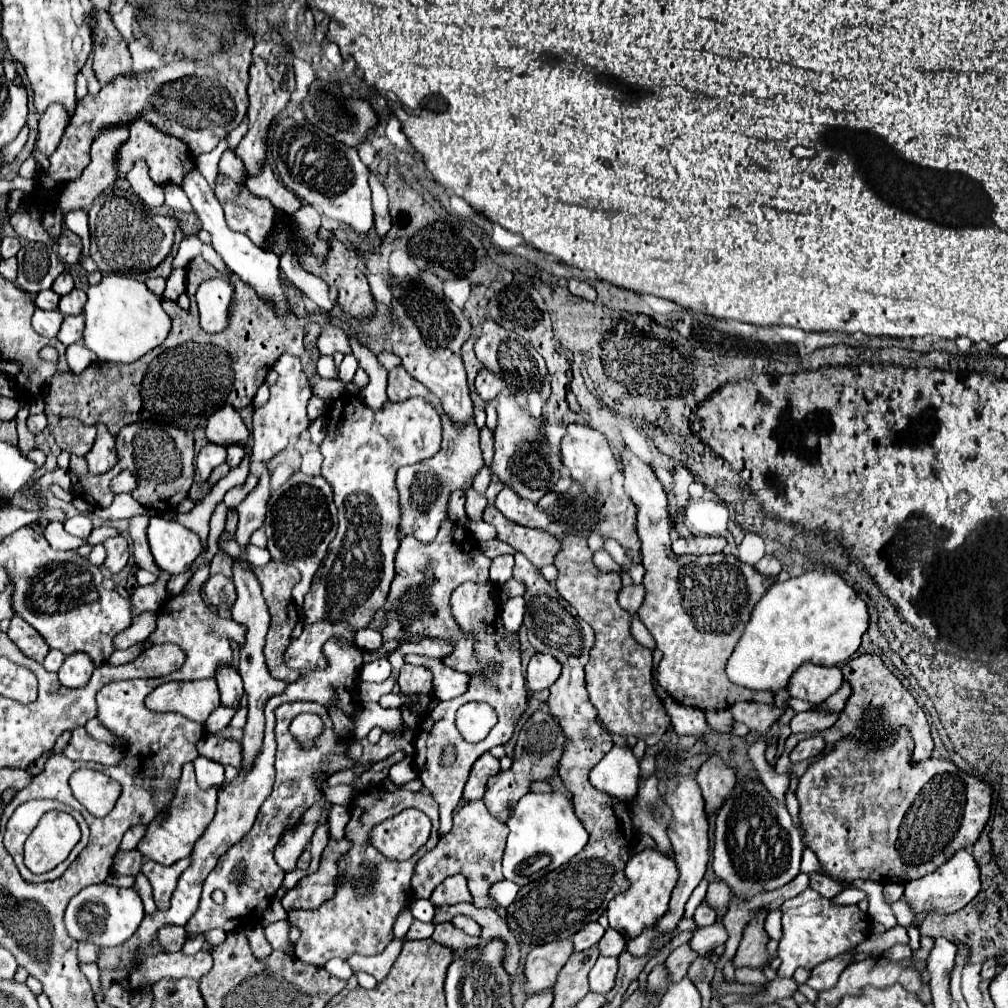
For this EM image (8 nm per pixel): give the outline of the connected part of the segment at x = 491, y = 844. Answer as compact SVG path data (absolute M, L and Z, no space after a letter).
M484 801L466 803L454 815L454 825L448 831L448 835L444 833L438 845L416 863L414 875L412 875L414 897L430 897L430 893L436 889L440 881L444 881L450 875L460 873L468 879L470 893L474 897L474 907L478 909L488 907L488 909L498 911L500 905L490 897L490 887L504 879L500 863L502 863L504 847L506 847L506 837L508 837L508 825L500 821L498 817L494 817L486 809Z

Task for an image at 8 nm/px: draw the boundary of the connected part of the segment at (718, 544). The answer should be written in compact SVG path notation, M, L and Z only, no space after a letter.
M678 537L672 541L672 551L676 555L704 555L722 553L726 547L724 537Z

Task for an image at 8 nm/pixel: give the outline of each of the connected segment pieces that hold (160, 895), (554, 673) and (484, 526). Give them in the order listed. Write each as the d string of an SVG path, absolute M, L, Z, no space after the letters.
M180 859L170 867L164 867L156 861L146 861L142 865L142 873L148 877L148 881L152 885L154 901L160 911L166 911L170 907L170 897L176 887L176 879L188 865L190 865L190 859Z
M536 653L530 659L526 671L526 685L532 693L548 689L558 677L560 677L560 665L556 663L556 659L552 659L552 655Z
M478 521L478 523L470 523L470 531L474 533L474 537L478 541L488 541L496 537L496 529L492 525L488 525L486 521Z

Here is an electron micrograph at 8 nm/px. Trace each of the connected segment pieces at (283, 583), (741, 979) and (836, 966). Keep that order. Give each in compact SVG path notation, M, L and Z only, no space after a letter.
M272 561L272 565L255 567L253 571L258 583L260 583L260 587L262 587L262 595L264 595L266 603L268 603L268 611L272 615L268 637L266 637L266 647L264 647L266 667L268 667L268 671L270 671L270 675L274 679L292 683L292 681L296 681L300 677L300 671L288 671L288 667L284 667L282 655L284 655L286 647L290 645L290 633L292 633L294 625L298 623L298 611L296 611L296 605L294 605L294 599L292 599L292 589L300 581L300 571L296 571L296 567L286 565L282 561Z
M742 967L742 969L736 969L736 981L738 983L760 983L760 985L766 985L766 977L762 975L762 969L748 969L748 967Z
M850 951L850 953L844 953L844 955L836 957L836 959L830 959L830 961L824 961L824 963L820 963L820 965L816 965L816 967L812 969L812 975L810 975L810 979L806 981L806 985L810 985L810 987L816 989L816 991L830 989L832 985L836 985L838 975L840 975L842 969L848 965L848 961L852 959L854 953L856 953L856 951Z

